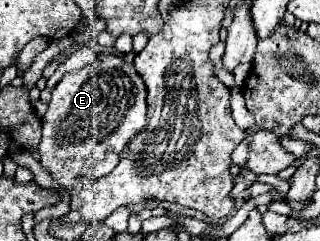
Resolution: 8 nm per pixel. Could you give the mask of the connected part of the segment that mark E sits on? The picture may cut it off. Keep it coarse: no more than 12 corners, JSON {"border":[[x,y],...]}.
{"border":[[101,54],[53,88],[41,164],[121,154],[145,126],[133,62]]}

